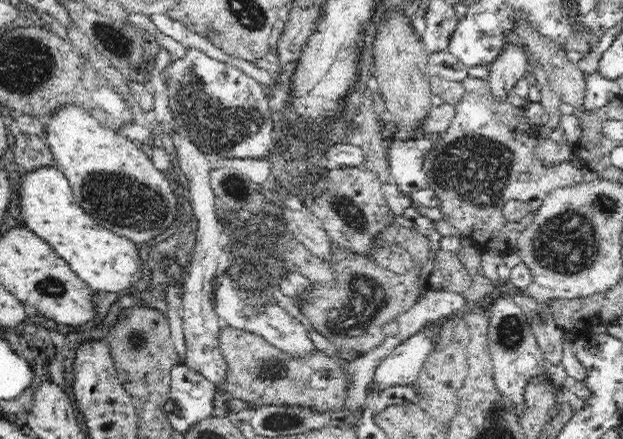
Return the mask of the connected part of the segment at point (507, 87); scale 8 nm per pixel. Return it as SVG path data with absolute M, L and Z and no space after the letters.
M507 45L500 57L490 65L487 85L491 91L491 97L499 103L507 103L509 94L514 92L515 84L519 78L519 68L528 66L527 56L516 45Z

